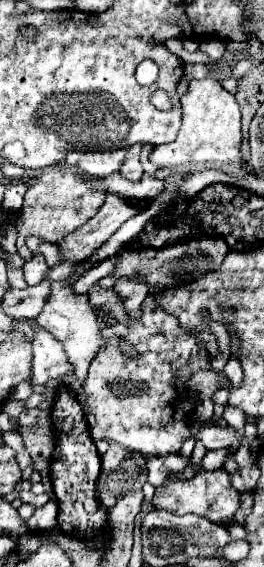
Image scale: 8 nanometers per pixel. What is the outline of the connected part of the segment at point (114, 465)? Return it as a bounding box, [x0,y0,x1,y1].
[96,443,146,509]

